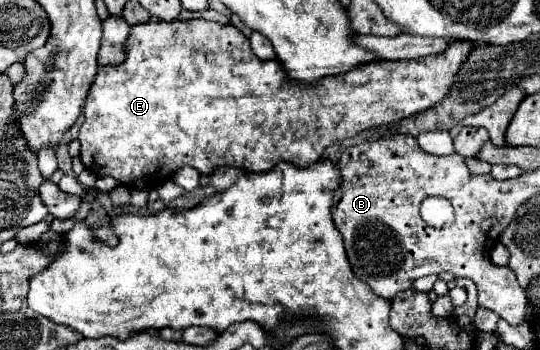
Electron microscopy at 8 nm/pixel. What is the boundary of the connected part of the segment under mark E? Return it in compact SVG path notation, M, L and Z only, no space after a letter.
M149 20L147 24L137 24L131 28L131 36L127 42L127 60L119 66L105 66L99 68L97 78L93 82L93 90L89 90L87 102L85 102L85 124L79 130L79 142L81 142L81 162L85 164L85 168L95 174L95 176L113 176L115 180L119 180L123 186L129 188L147 188L151 190L153 186L159 186L159 180L167 180L171 178L179 168L183 166L193 166L195 170L199 170L199 174L211 174L213 170L221 168L221 166L233 166L233 168L243 168L247 172L265 172L271 170L273 166L277 166L279 162L289 162L295 164L299 168L309 168L311 164L315 164L323 152L333 146L335 142L347 140L357 136L359 132L367 130L367 128L375 128L375 126L385 126L391 122L399 122L407 116L413 116L421 110L427 110L431 106L435 106L437 102L441 102L447 94L449 88L453 84L455 74L459 72L461 64L465 62L465 58L469 56L469 52L473 50L471 42L459 40L453 42L443 54L435 54L435 56L425 56L421 60L401 60L401 62L371 62L365 64L361 68L355 68L347 74L341 76L341 82L337 86L319 86L317 82L297 82L291 80L281 64L277 64L277 60L261 60L253 54L249 40L235 28L235 26L223 26L217 22L207 22L207 20L189 20L189 22L153 22Z

